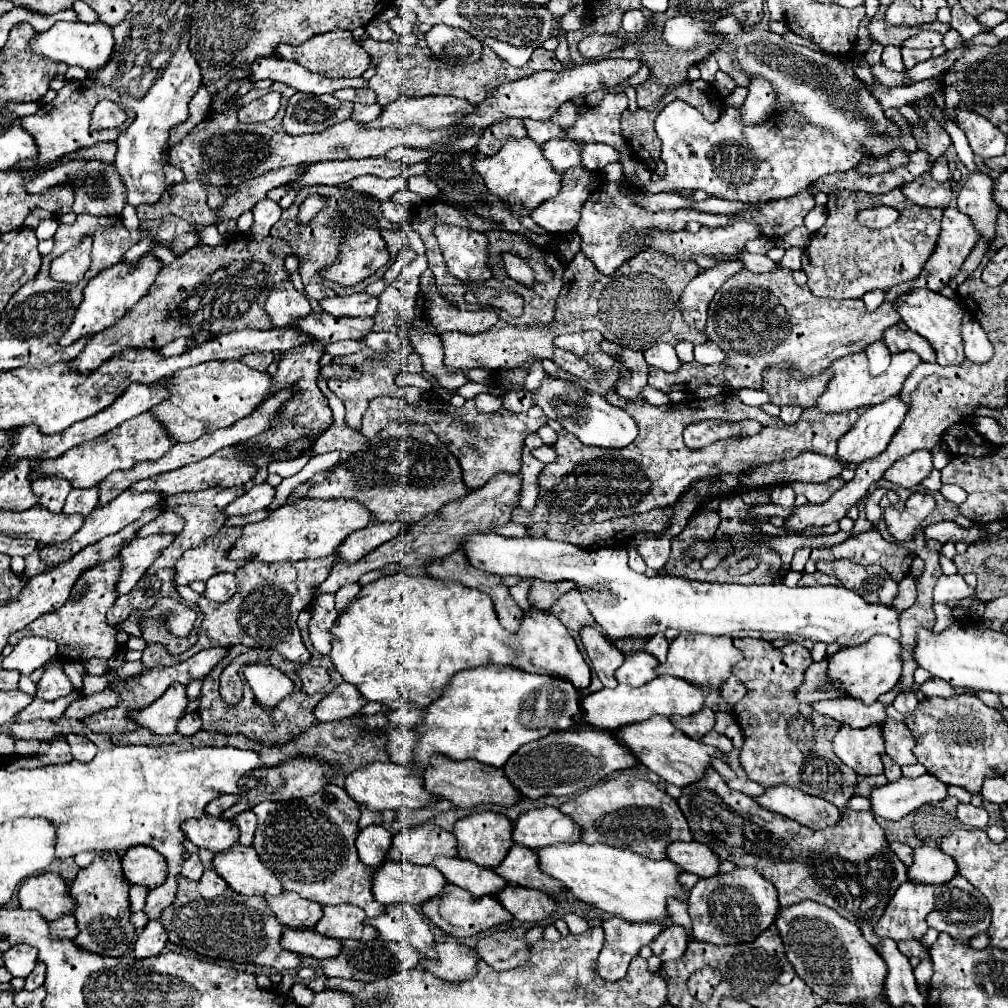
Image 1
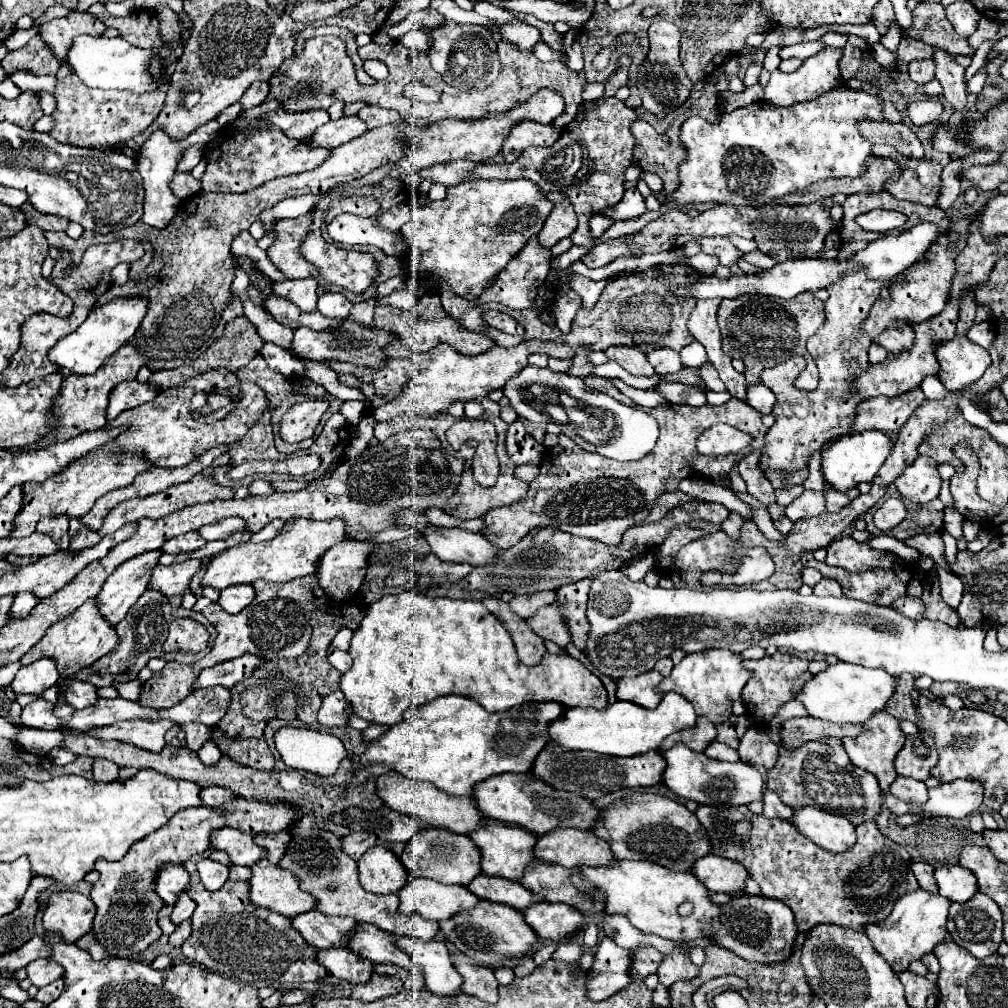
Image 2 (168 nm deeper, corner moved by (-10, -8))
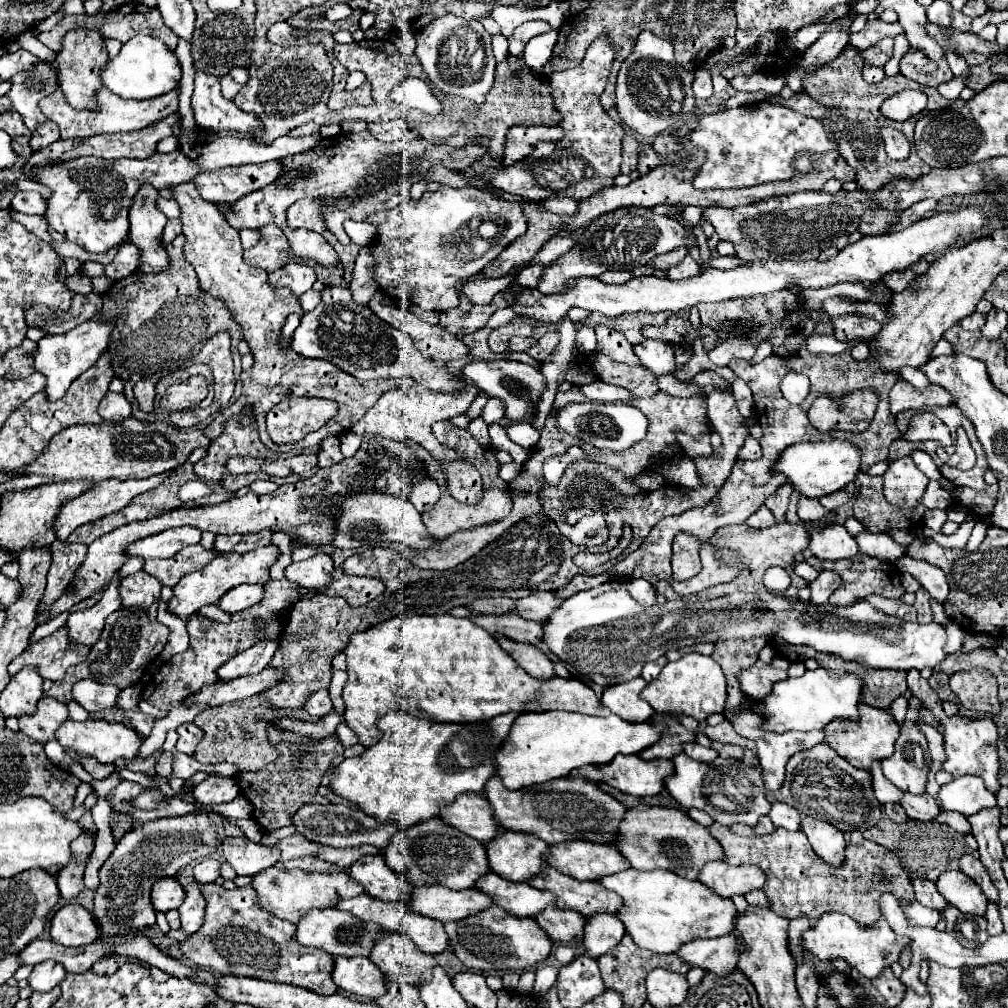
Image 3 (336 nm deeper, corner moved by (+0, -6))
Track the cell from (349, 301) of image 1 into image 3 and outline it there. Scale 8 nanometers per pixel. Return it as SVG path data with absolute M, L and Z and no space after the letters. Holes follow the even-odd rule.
M309 290L309 292L303 294L303 298L299 298L299 302L301 302L301 306L303 306L305 312L311 312L321 302L319 298L321 298L319 290Z

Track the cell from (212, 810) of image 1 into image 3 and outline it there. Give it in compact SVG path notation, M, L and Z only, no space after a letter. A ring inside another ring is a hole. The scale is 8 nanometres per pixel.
M207 776L201 784L193 788L193 796L205 806L217 806L235 800L239 796L239 788L231 778Z

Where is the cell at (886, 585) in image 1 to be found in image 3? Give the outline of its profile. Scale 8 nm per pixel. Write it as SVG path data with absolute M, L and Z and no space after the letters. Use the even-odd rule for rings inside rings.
M857 554L857 558L853 560L837 560L837 562L825 562L819 558L809 558L809 564L817 570L833 570L841 576L841 586L837 588L837 592L833 592L833 596L829 598L831 606L845 606L845 604L853 604L869 594L879 594L885 598L901 598L905 588L901 586L901 574L897 570L897 566L893 562L881 562L877 558L869 558L867 554Z

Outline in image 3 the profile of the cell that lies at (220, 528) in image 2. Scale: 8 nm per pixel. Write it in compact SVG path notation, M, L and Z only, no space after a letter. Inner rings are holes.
M183 526L183 528L173 528L165 530L159 534L153 534L149 538L133 542L127 552L131 556L141 556L141 558L171 558L177 554L181 548L189 544L197 544L201 540L201 530L195 526Z

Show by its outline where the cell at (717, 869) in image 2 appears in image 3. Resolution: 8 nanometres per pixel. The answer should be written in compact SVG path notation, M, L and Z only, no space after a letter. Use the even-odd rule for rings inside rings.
M723 860L705 864L697 878L725 898L735 894L743 896L753 888L761 888L765 882L765 874L757 866L729 866Z

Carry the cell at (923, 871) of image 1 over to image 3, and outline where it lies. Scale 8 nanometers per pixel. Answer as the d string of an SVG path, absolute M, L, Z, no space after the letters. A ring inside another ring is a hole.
M947 870L937 878L939 894L963 914L985 914L987 898L981 888L961 870Z

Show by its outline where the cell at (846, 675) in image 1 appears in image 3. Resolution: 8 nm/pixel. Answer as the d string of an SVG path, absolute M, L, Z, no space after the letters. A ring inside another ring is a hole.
M825 668L807 670L799 678L787 678L773 686L771 694L763 700L765 728L771 732L787 732L787 730L809 732L825 728L829 722L837 718L855 720L857 706L861 704L861 694L863 694L863 680L857 674L847 672L841 678L833 678Z

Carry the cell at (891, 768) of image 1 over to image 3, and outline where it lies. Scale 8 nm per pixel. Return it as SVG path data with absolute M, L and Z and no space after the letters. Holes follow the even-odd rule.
M903 792L901 806L907 812L907 816L913 820L933 820L939 814L939 806L931 794L915 796L915 794Z

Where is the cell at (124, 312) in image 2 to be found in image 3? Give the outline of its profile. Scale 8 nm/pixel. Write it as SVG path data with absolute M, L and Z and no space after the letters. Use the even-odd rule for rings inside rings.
M87 320L79 324L77 328L65 332L65 334L47 334L37 342L37 352L35 352L35 370L47 376L47 386L45 392L49 400L59 400L63 394L69 390L71 382L83 374L87 368L97 362L97 358L107 350L109 338L113 332L113 322L109 320Z

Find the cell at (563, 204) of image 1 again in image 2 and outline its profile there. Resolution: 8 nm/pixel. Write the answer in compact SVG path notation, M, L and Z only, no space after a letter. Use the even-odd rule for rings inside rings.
M549 192L547 200L553 202L553 210L545 220L537 240L543 248L553 248L561 238L567 238L575 232L577 216L571 208L571 202L567 200L567 196L561 196L561 192Z

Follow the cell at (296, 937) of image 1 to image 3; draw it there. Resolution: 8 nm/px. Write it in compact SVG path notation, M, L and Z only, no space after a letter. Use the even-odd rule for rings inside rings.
M333 958L333 982L347 992L377 998L385 994L385 976L369 958Z

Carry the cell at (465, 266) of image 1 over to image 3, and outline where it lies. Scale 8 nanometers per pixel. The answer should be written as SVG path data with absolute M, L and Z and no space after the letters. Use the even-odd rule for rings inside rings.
M441 184L435 192L425 192L417 202L407 200L391 210L377 212L373 220L379 224L375 244L371 244L371 252L377 260L373 276L375 282L389 298L407 298L421 310L433 312L457 308L457 282L481 272L493 258L497 258L497 254L501 254L501 250L505 250L527 230L527 218L519 202L501 200L477 186L453 188L447 184Z

